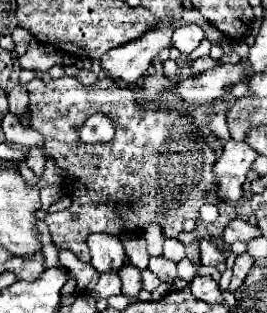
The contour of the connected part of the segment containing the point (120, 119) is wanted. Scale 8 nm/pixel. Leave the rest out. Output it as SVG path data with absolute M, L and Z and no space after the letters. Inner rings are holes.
M64 76L60 80L42 82L40 78L28 82L30 92L30 104L32 104L32 128L38 130L44 136L44 148L46 152L56 160L60 168L68 170L68 182L70 188L76 192L70 192L72 206L64 212L54 212L44 218L44 222L50 228L52 242L60 248L72 250L80 260L88 262L88 246L86 236L90 232L108 232L108 234L122 234L146 228L148 222L158 222L164 228L166 236L178 238L182 244L198 242L206 236L214 236L222 240L224 226L236 218L236 210L224 206L216 196L214 186L214 174L212 166L216 162L214 150L204 142L204 134L182 114L178 112L162 112L162 110L146 110L138 100L134 98L130 88L118 88L114 82L104 82L104 86L84 86L72 76ZM96 112L104 112L114 120L114 138L106 144L78 144L78 128L84 124L84 120ZM202 204L216 204L220 206L220 216L216 222L208 224L200 220L200 206Z

